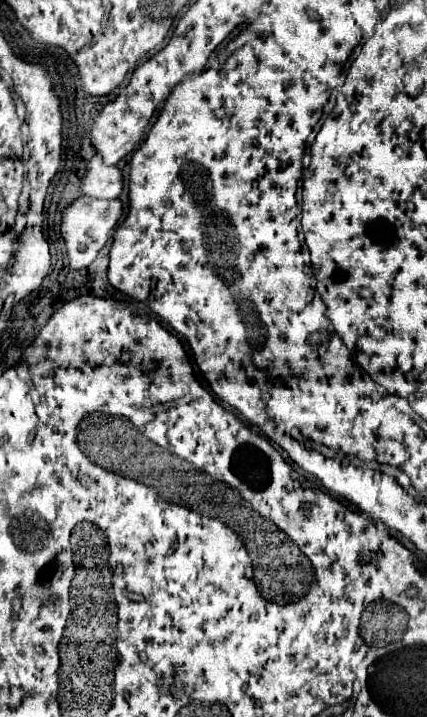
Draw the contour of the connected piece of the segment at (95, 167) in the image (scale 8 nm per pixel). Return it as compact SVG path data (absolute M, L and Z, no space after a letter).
M95 154L87 162L87 172L81 178L81 196L89 198L117 198L123 190L121 170L117 166L105 166L101 156Z

